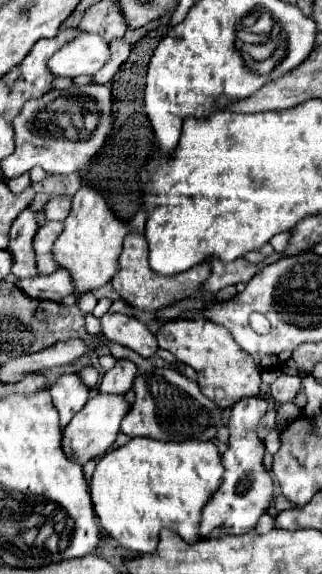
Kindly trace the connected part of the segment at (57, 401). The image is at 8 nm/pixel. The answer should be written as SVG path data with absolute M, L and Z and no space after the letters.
M66 373L58 377L58 381L50 385L48 393L52 395L52 403L60 413L62 427L68 425L68 421L86 405L90 397L90 389L80 381L76 373Z

